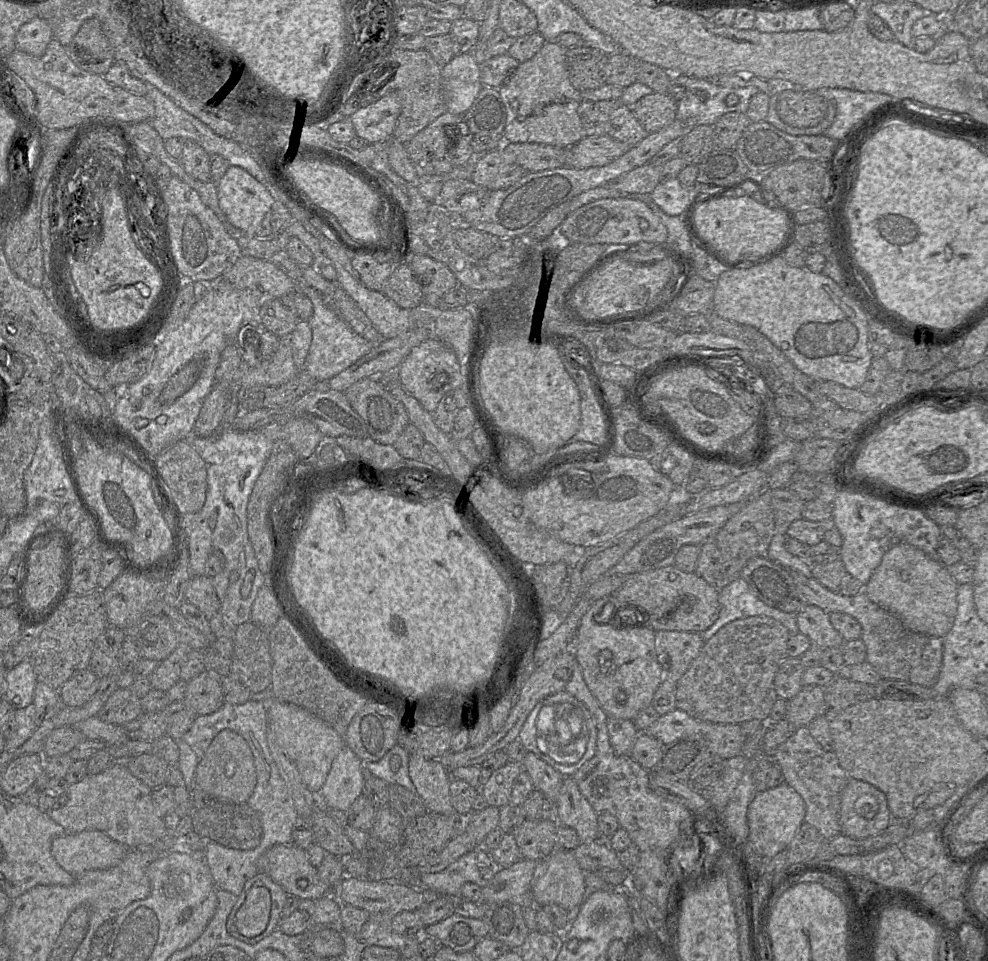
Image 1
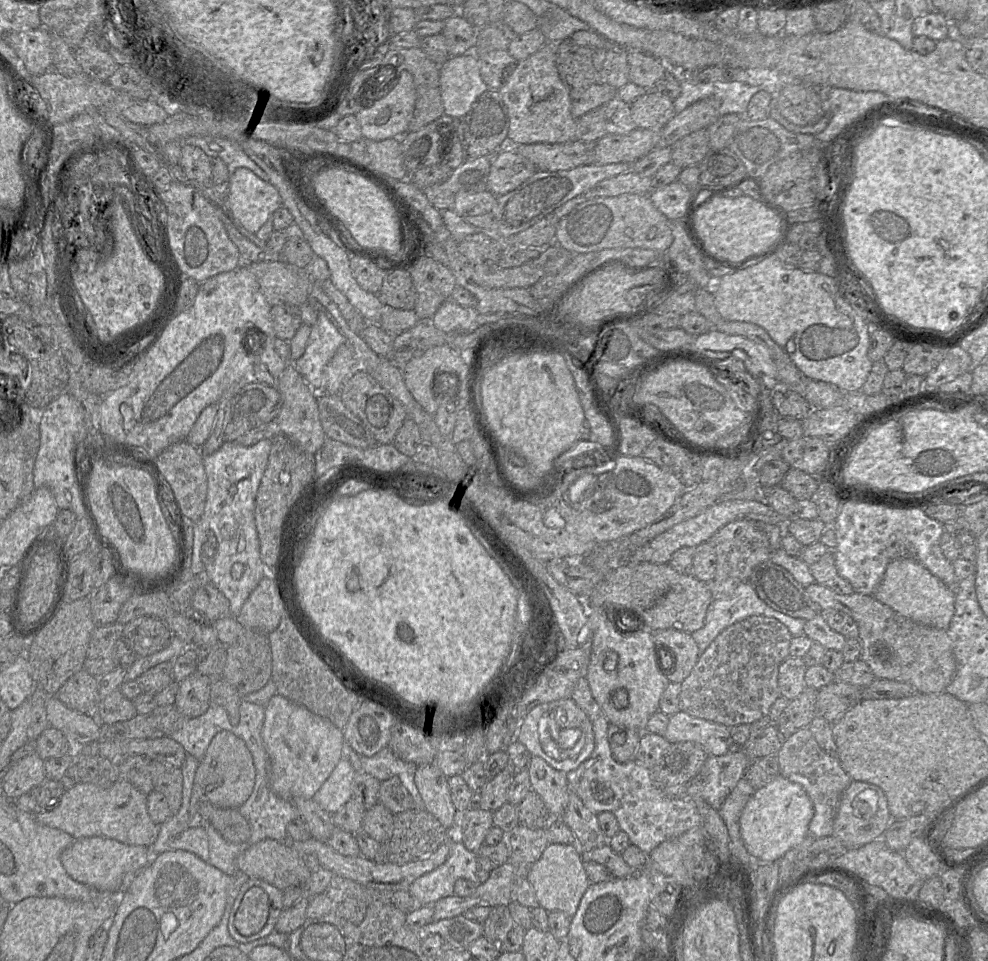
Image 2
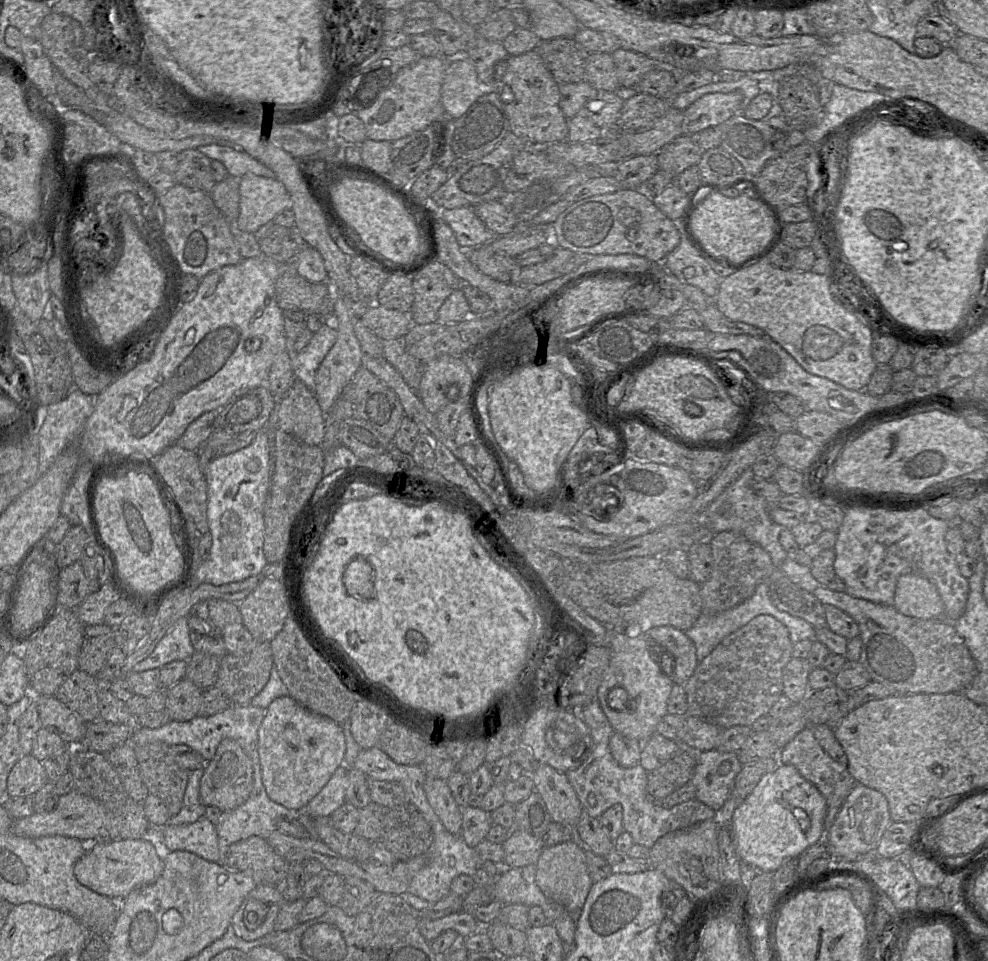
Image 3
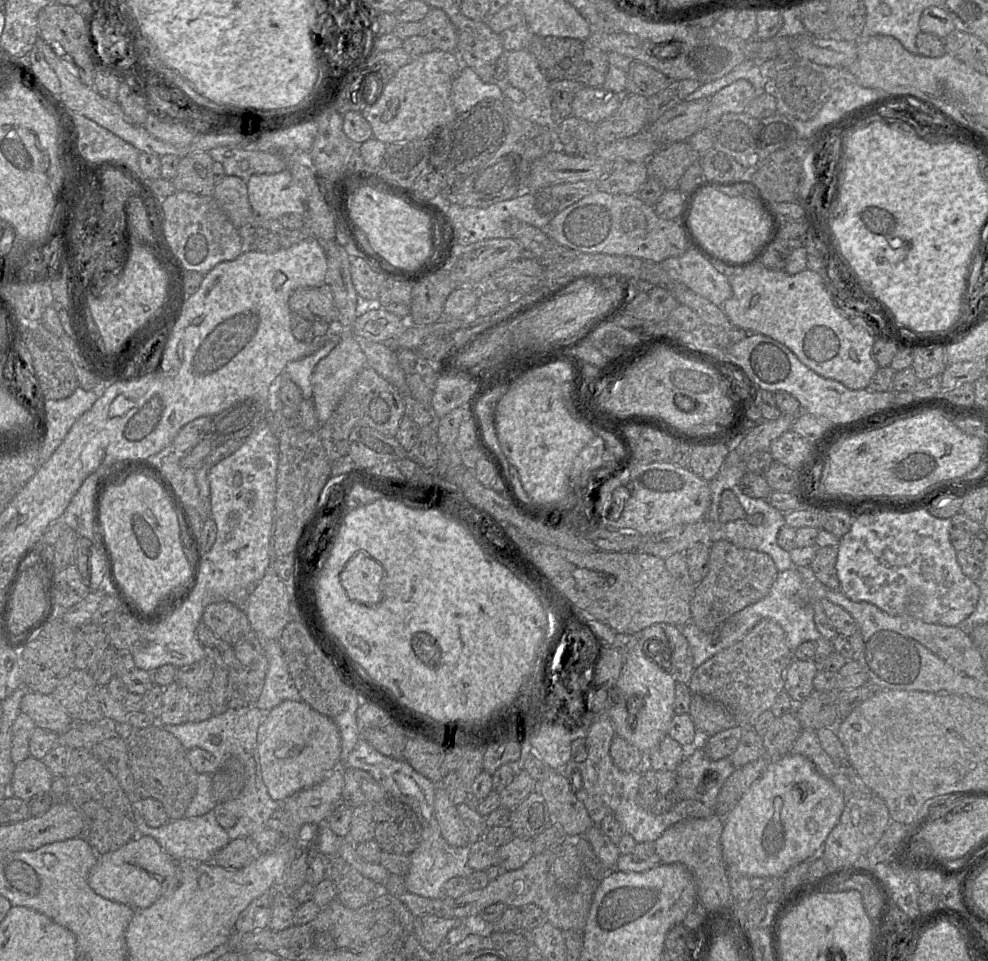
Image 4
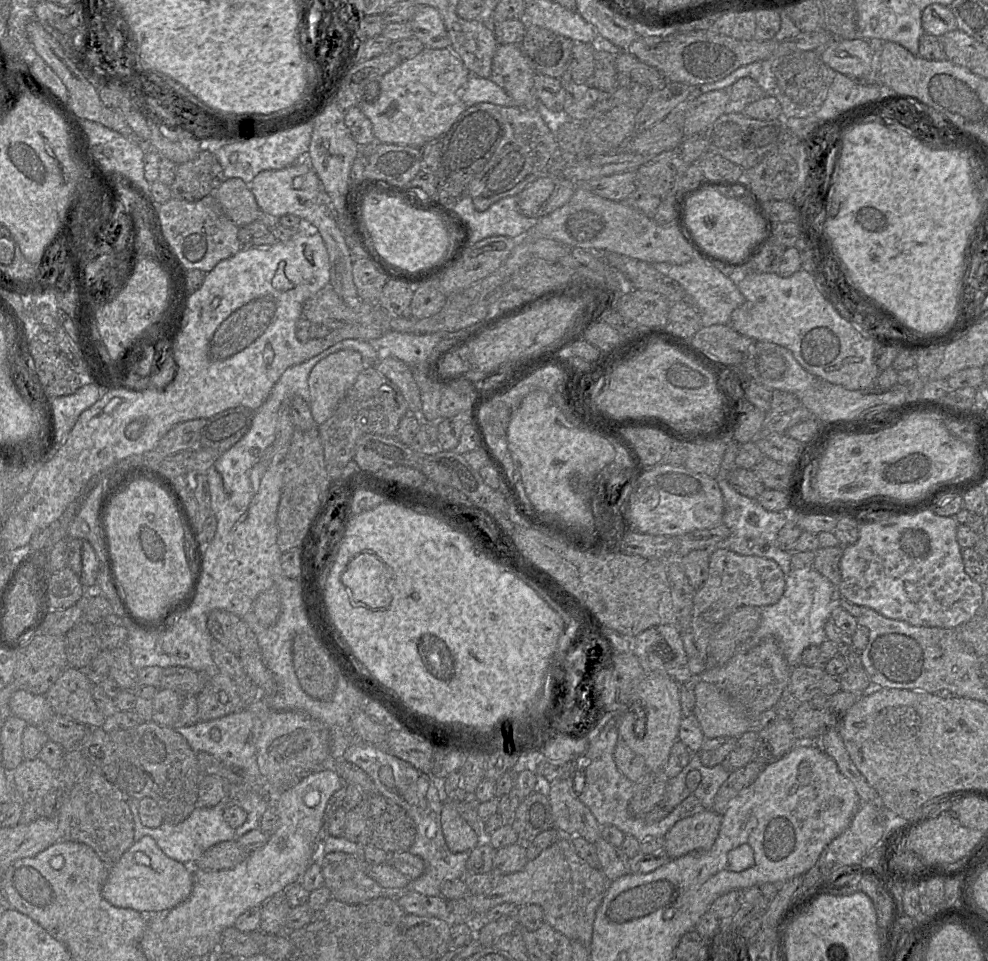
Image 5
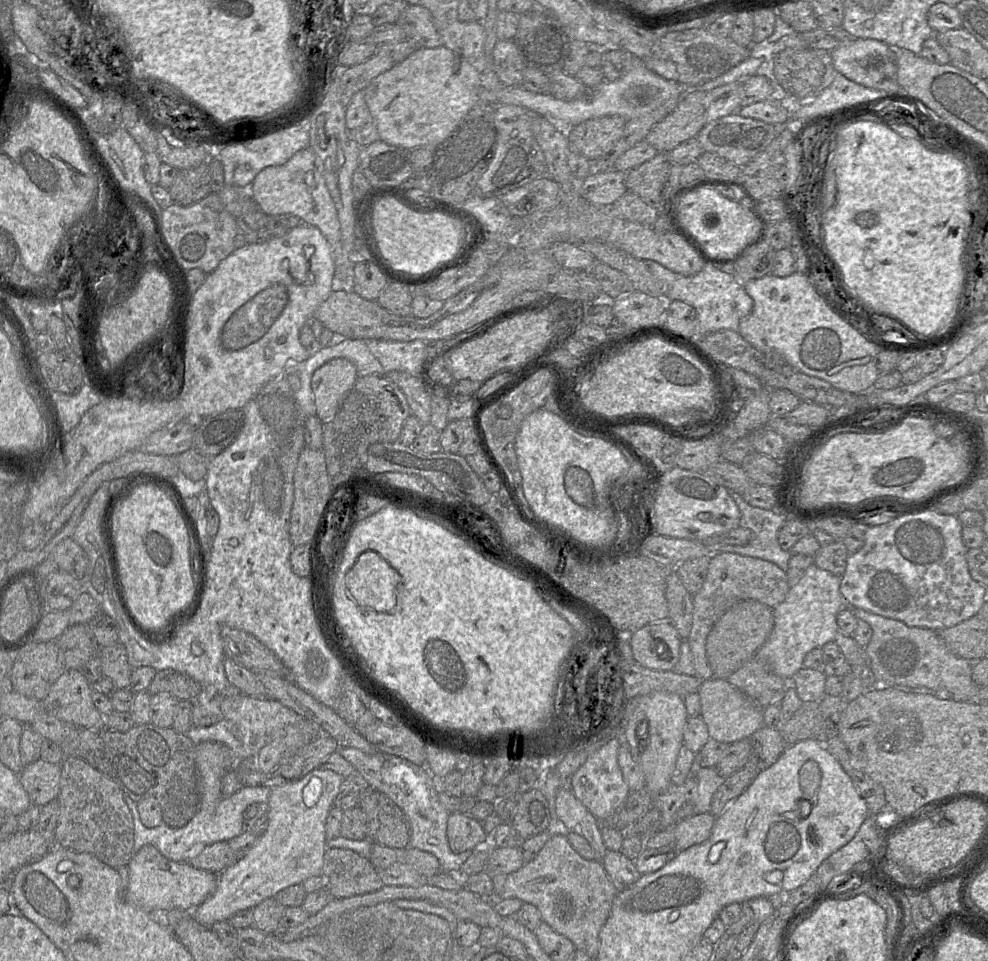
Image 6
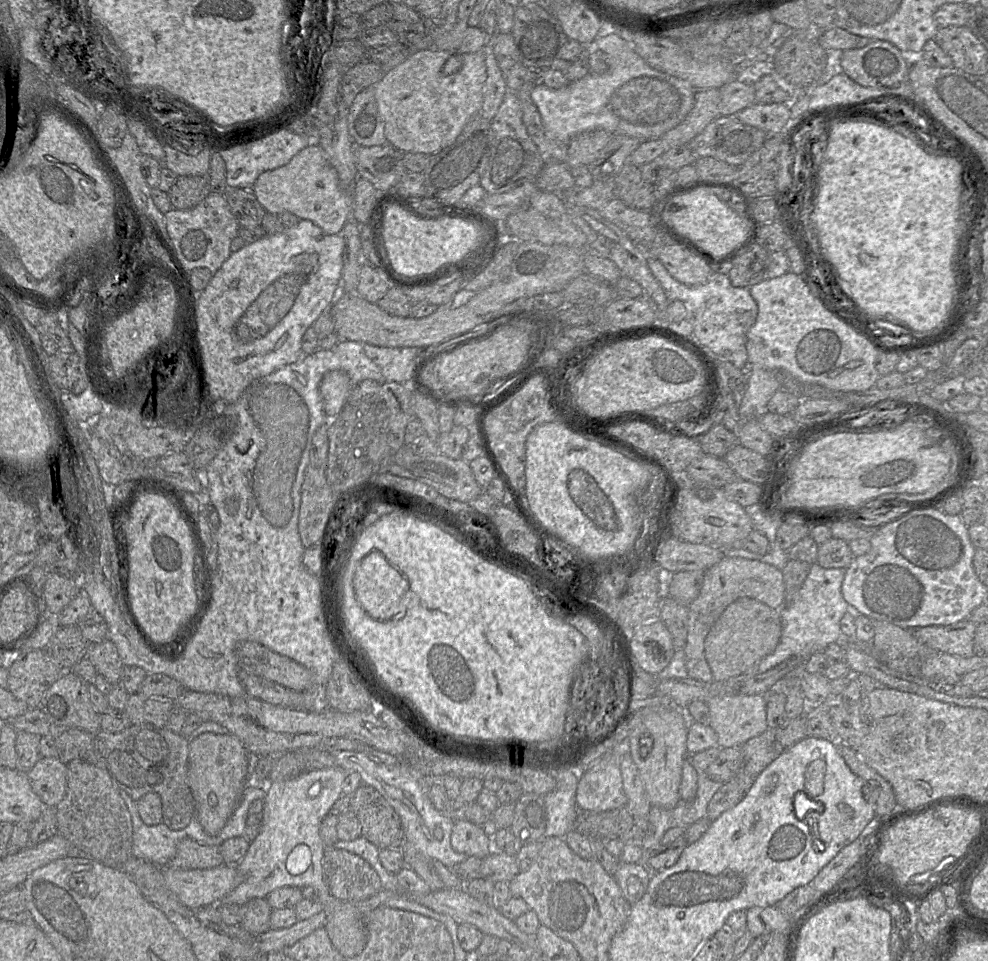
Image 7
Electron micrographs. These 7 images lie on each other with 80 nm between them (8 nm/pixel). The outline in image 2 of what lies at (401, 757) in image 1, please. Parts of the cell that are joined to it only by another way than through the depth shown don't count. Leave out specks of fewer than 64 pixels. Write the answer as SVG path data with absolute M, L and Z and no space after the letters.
M345 740L344 757L349 759L357 773L369 773L380 781L385 781L393 776L399 777L411 794L415 807L425 809L423 799L414 780L418 768L414 762L400 759L388 746L373 756L360 756Z

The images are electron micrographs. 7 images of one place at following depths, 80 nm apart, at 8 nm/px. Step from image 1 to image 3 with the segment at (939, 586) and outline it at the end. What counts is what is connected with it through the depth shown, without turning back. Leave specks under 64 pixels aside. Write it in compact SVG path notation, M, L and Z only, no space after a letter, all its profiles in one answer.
M914 573L898 578L893 607L909 617L944 619L944 603L936 586L927 578Z

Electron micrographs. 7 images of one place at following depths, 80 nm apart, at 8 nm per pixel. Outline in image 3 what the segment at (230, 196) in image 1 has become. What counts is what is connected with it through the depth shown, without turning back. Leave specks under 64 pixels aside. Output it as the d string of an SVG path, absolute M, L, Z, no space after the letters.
M246 173L241 177L239 194L237 226L250 234L274 221L284 210L292 209L292 200L285 186L276 178Z

